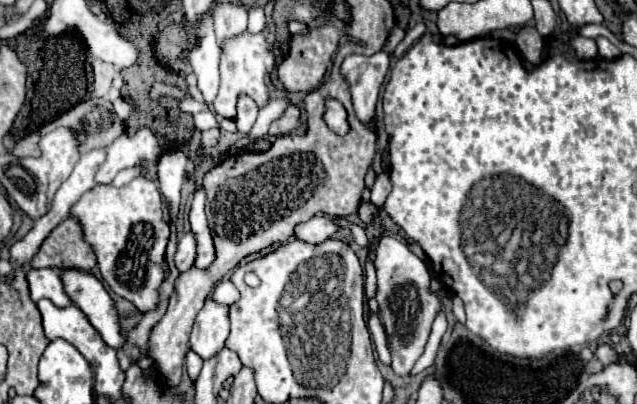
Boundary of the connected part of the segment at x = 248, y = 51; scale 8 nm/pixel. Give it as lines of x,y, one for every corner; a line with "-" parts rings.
242,32
240,36
226,40
222,46
222,62
220,62
222,84
220,84
218,98
212,104
214,112
224,118
234,118
236,116
236,102
238,102
240,94
250,96
260,108
266,106
270,100
270,74
276,68
278,56
280,56
280,44
266,42
262,32
260,34

